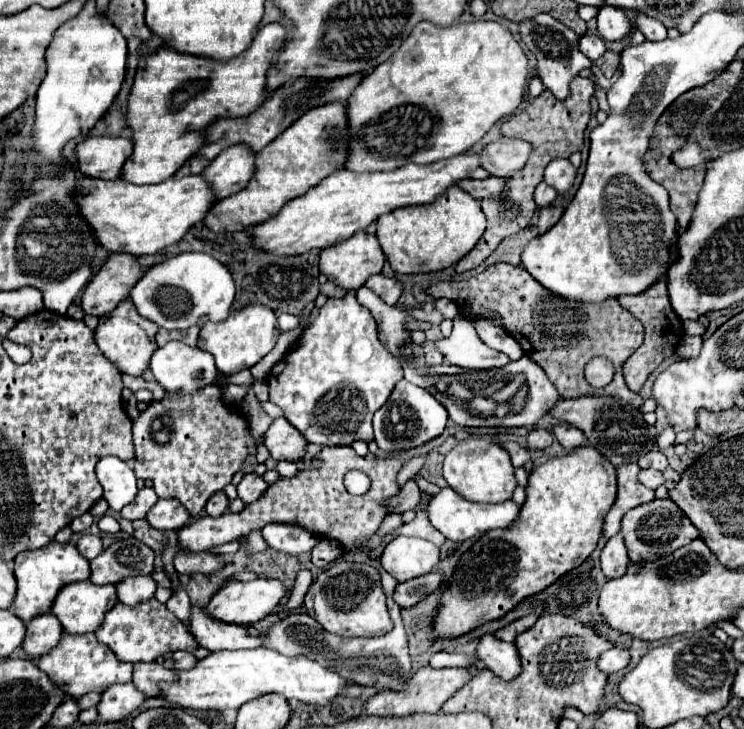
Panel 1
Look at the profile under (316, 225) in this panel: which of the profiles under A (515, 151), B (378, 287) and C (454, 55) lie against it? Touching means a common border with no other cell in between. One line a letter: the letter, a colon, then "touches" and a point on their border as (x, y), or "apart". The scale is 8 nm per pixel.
A: touches (481, 158)
B: apart
C: touches (404, 165)

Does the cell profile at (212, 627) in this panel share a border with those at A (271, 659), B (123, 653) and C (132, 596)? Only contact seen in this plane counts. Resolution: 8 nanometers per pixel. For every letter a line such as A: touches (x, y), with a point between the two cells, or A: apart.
A: touches (235, 649)
B: touches (194, 638)
C: apart

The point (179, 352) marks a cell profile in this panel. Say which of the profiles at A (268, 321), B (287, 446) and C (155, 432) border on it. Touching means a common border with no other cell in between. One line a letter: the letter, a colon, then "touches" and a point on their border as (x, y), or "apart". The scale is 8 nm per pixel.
A: touches (212, 357)
B: apart
C: touches (191, 393)

